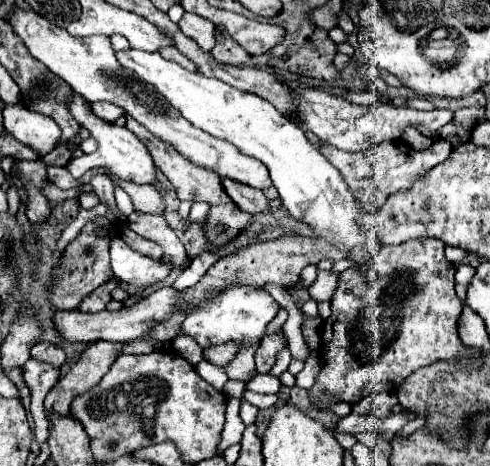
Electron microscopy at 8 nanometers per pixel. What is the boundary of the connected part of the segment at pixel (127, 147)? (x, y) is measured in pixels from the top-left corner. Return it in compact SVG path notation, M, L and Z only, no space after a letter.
M72 91L72 97L66 101L66 107L68 107L70 115L78 121L78 125L80 125L80 127L86 127L86 129L90 131L90 135L92 135L92 137L96 139L96 143L98 143L98 151L96 151L96 153L84 155L82 159L72 159L72 161L66 165L66 169L70 171L70 175L72 175L74 179L82 179L82 175L84 175L88 169L100 167L100 165L108 167L108 173L112 173L112 175L116 175L116 177L120 177L120 179L124 179L124 181L132 181L132 183L152 183L152 181L156 179L156 177L154 177L154 171L156 171L154 161L152 161L148 149L140 143L140 139L138 139L134 133L130 133L126 127L118 127L118 125L114 125L114 123L106 123L106 121L98 119L98 117L94 115L94 111L90 111L90 103L86 103L86 101L84 101L78 93L74 93L74 91Z

